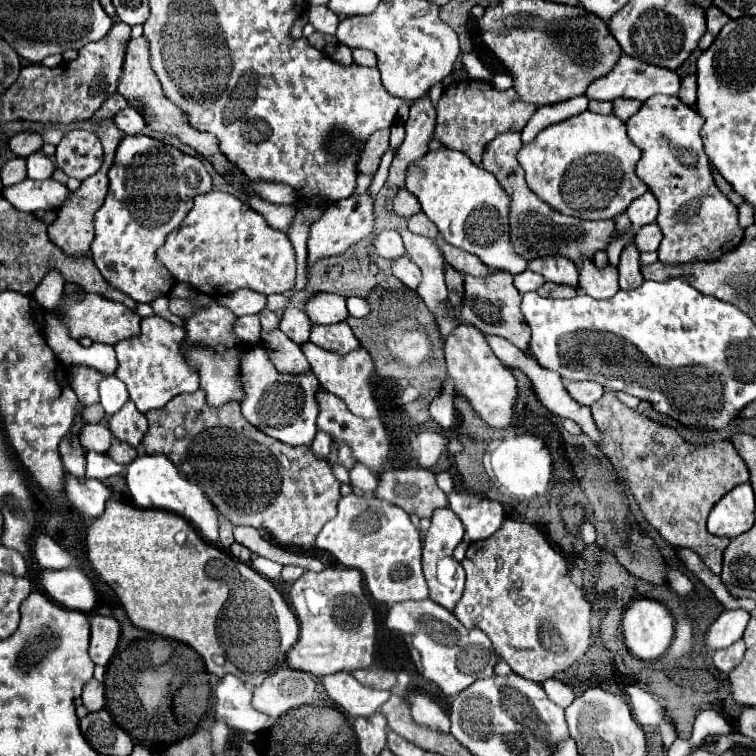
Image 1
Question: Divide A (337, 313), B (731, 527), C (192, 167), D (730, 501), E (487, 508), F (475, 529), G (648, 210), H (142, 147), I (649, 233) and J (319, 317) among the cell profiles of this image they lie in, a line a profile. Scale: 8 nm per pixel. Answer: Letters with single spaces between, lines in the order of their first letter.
A J
B D
C H
E F
G
I

